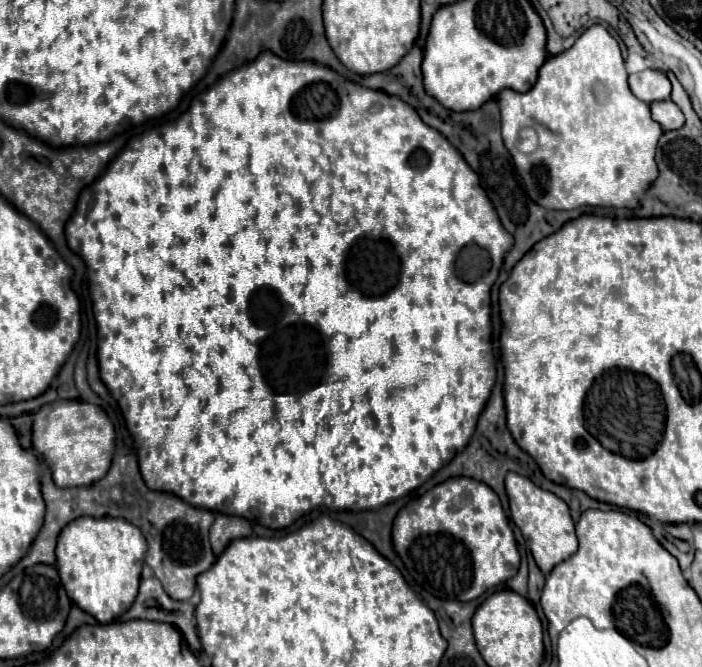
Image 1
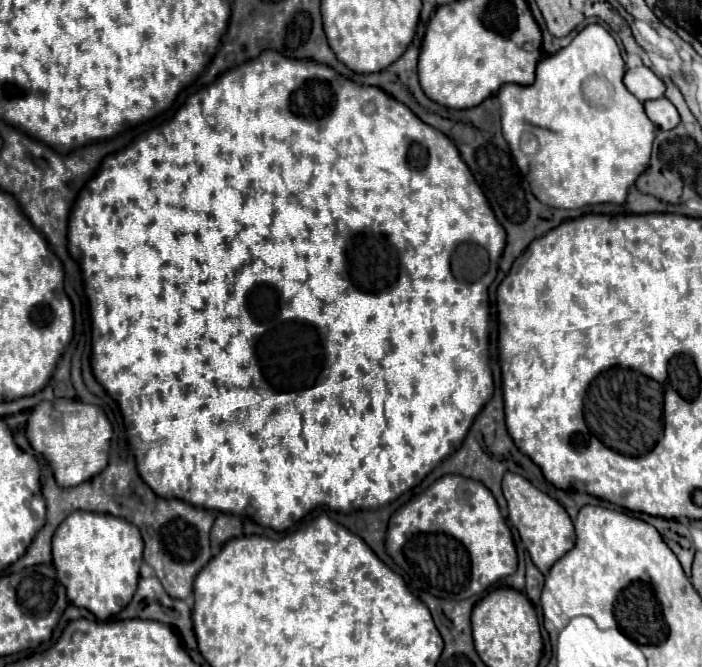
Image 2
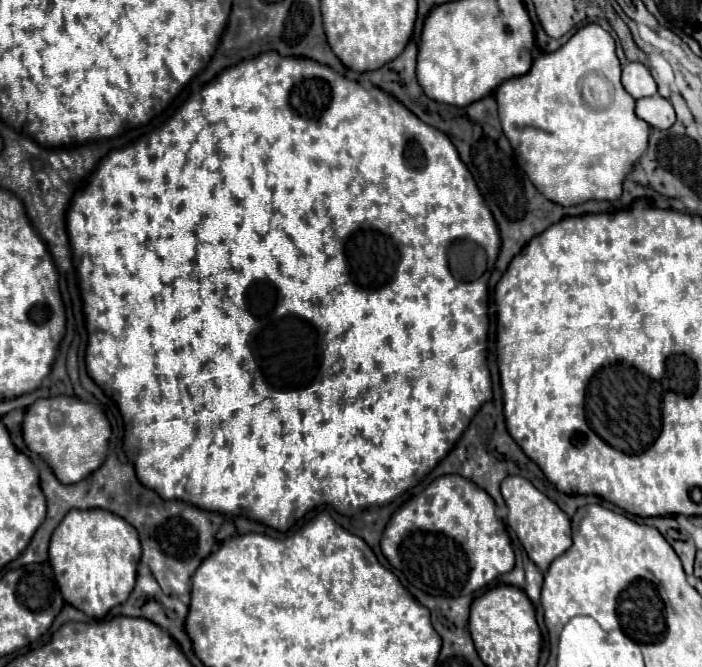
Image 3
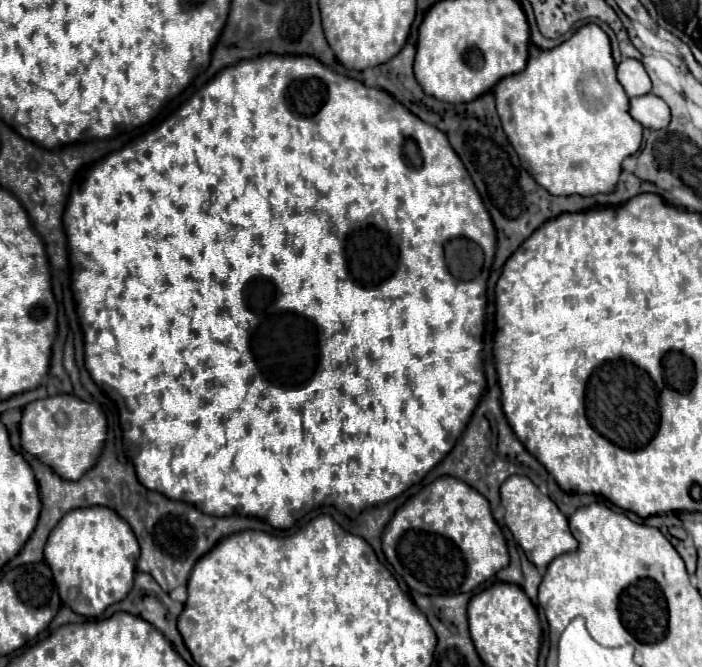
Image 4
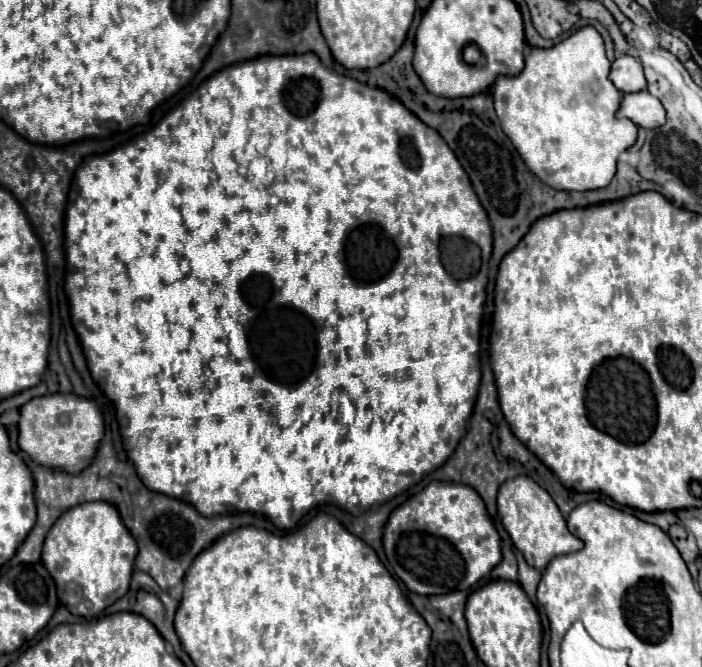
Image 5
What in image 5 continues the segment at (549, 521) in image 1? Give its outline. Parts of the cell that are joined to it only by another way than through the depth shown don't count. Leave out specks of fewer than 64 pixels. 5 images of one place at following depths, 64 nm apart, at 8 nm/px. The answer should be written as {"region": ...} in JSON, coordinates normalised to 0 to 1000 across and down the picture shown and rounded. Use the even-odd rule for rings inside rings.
{"region":[[[735,714],[721,720],[709,738],[709,768],[715,774],[715,786],[726,801],[732,819],[746,831],[749,843],[766,855],[775,855],[778,846],[798,831],[823,828],[832,816],[821,804],[815,804],[806,792],[806,780],[798,771],[795,759],[783,747],[778,735],[772,735],[758,717]]]}

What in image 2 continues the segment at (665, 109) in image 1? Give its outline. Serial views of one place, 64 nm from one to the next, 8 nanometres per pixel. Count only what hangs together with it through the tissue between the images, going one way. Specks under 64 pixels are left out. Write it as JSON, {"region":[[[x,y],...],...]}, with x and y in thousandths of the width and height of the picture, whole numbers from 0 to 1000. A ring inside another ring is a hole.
{"region":[[[952,147],[923,150],[923,153],[917,153],[917,162],[920,162],[923,177],[943,195],[957,195],[969,186],[969,171]]]}

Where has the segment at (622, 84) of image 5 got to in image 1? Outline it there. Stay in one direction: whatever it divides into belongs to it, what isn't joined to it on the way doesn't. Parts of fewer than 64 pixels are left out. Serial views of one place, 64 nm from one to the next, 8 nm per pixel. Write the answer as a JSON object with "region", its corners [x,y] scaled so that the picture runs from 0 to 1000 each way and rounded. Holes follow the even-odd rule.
{"region":[[[917,105],[917,108],[900,111],[895,123],[897,123],[897,135],[903,138],[903,144],[920,156],[952,150],[957,138],[952,114],[937,105]]]}

